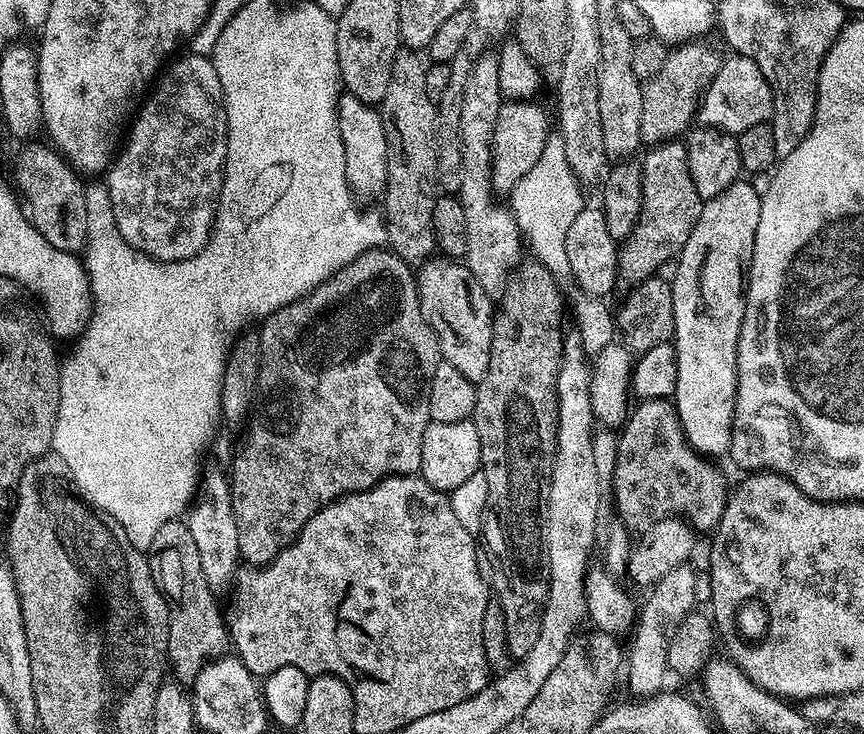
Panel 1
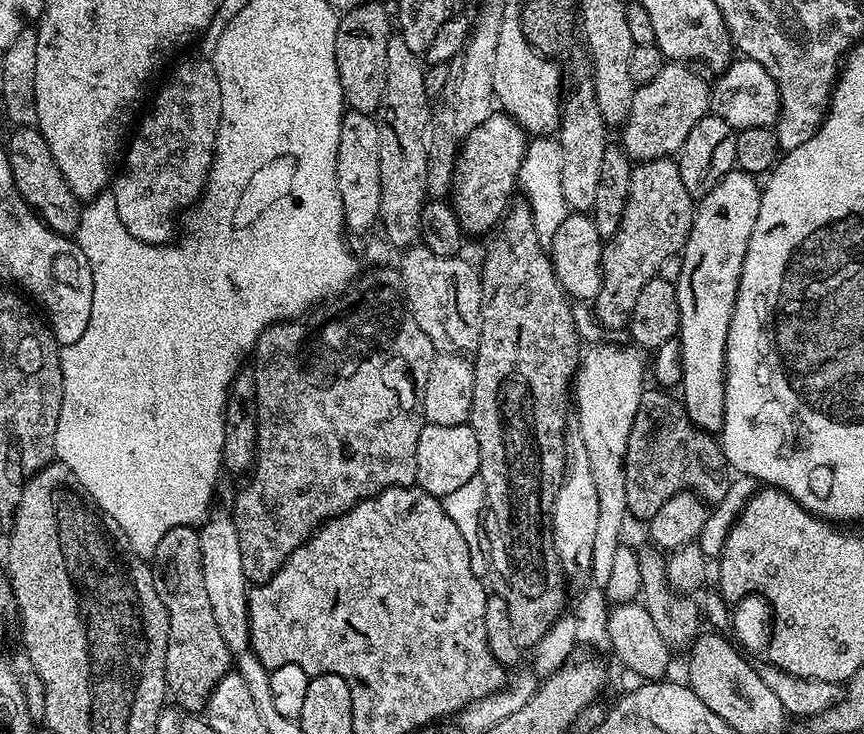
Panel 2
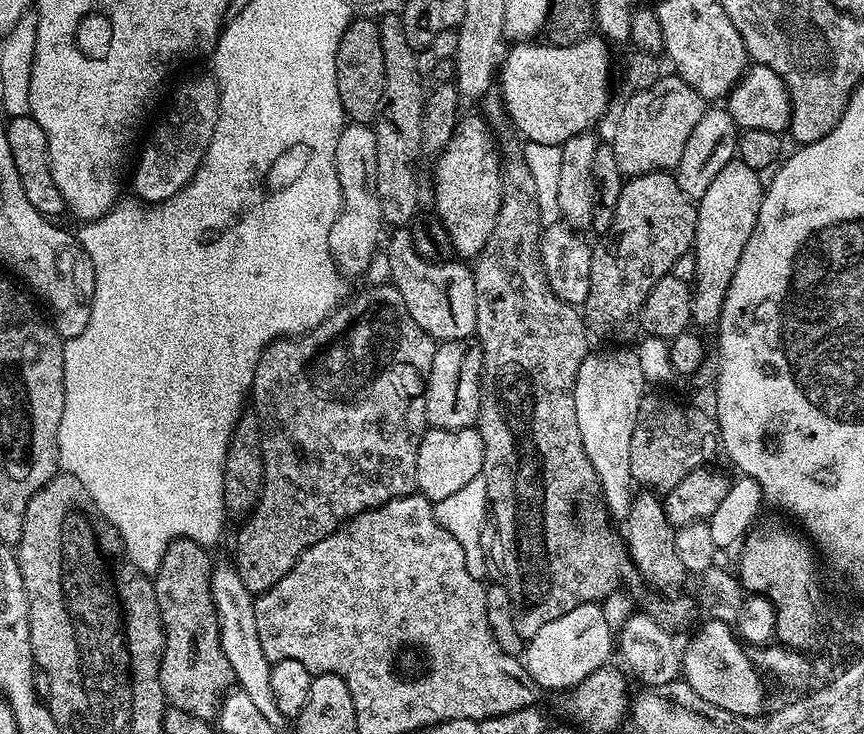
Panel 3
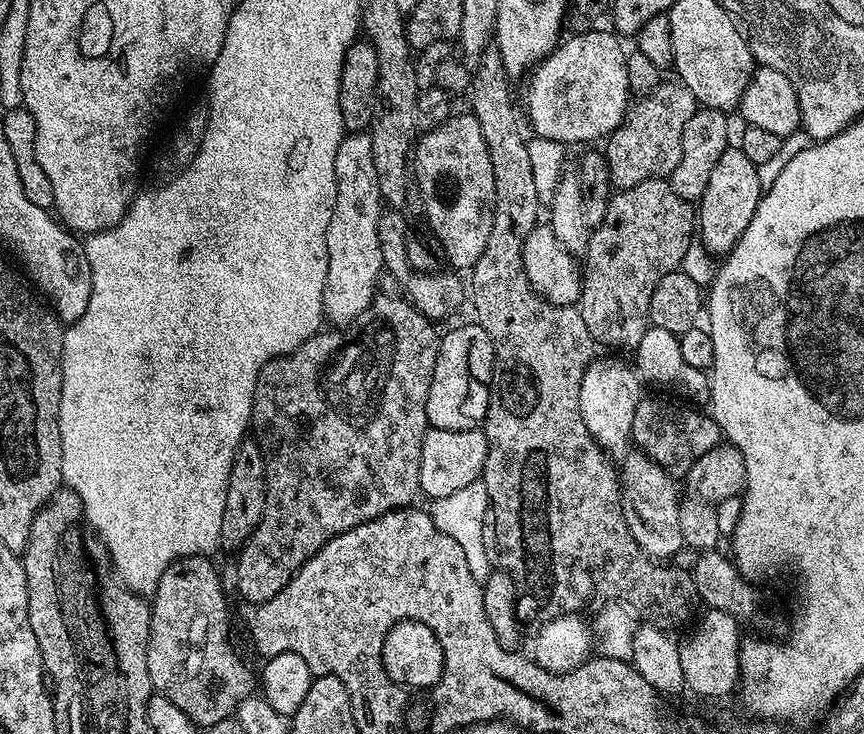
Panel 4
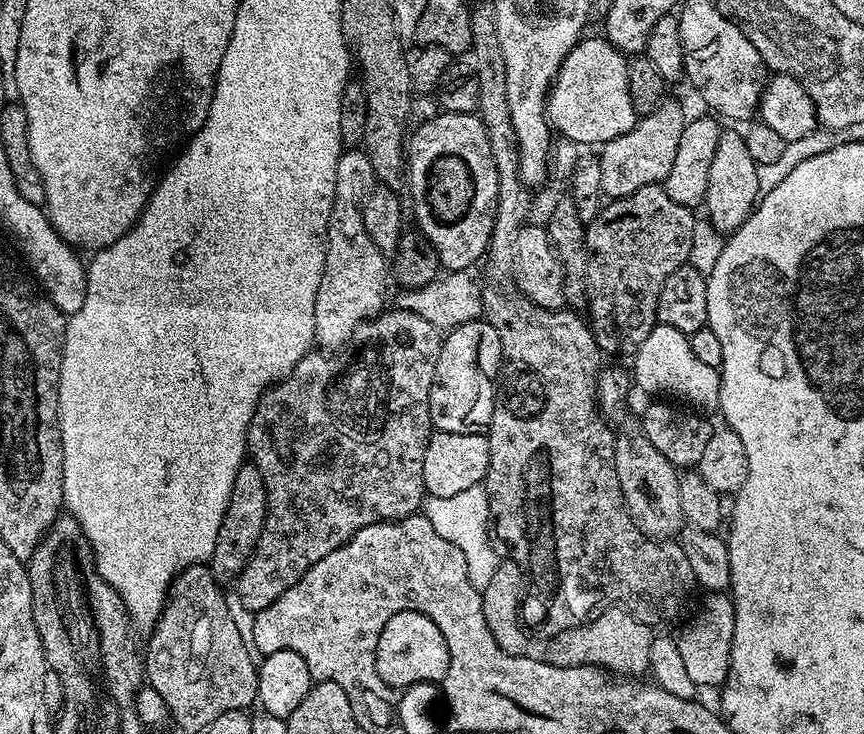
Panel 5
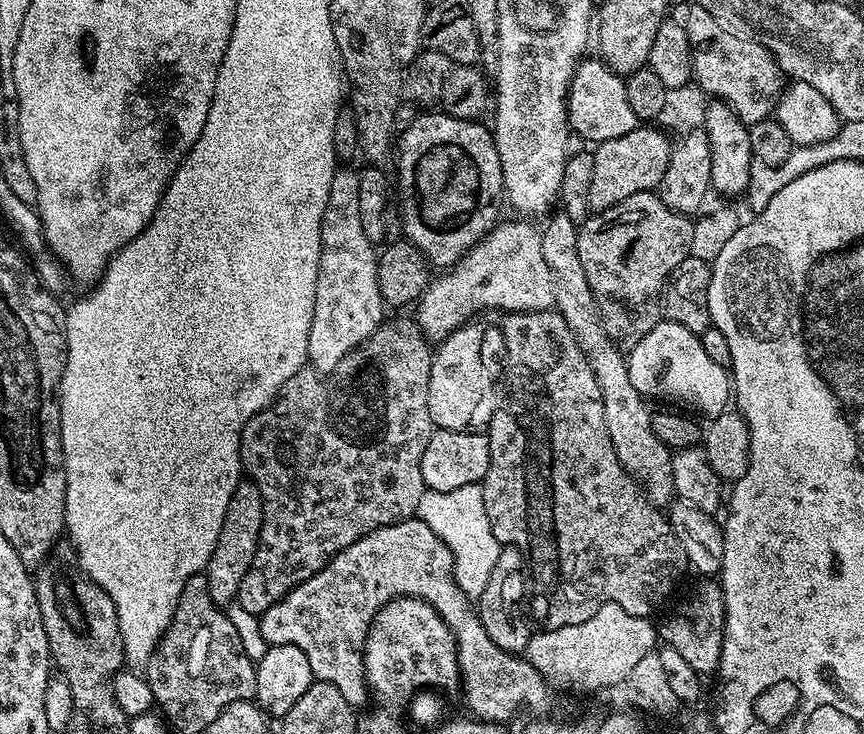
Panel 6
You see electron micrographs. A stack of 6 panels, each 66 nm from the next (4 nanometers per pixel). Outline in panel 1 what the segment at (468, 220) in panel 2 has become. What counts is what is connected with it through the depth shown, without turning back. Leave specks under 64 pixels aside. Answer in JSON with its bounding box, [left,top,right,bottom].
[492,100,550,198]

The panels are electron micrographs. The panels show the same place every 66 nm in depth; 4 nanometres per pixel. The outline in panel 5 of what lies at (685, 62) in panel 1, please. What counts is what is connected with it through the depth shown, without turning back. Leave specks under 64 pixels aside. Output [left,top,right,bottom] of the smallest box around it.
[598,98,685,197]

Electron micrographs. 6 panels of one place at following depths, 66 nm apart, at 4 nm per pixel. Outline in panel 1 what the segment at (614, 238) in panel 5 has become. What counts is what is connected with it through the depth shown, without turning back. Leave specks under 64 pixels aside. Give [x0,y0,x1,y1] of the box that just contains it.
[616,139,702,286]

